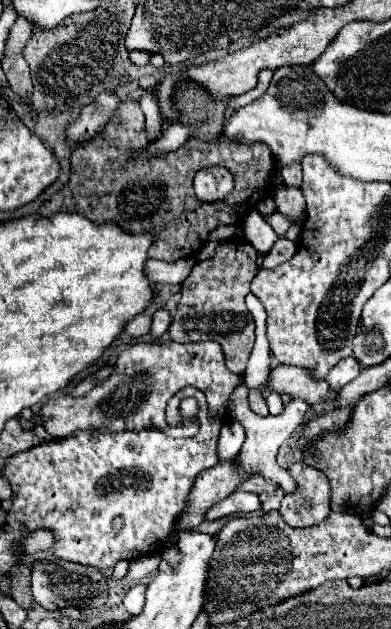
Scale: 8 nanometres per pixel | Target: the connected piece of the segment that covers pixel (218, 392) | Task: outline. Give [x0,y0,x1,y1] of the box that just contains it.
[42,342,240,438]

